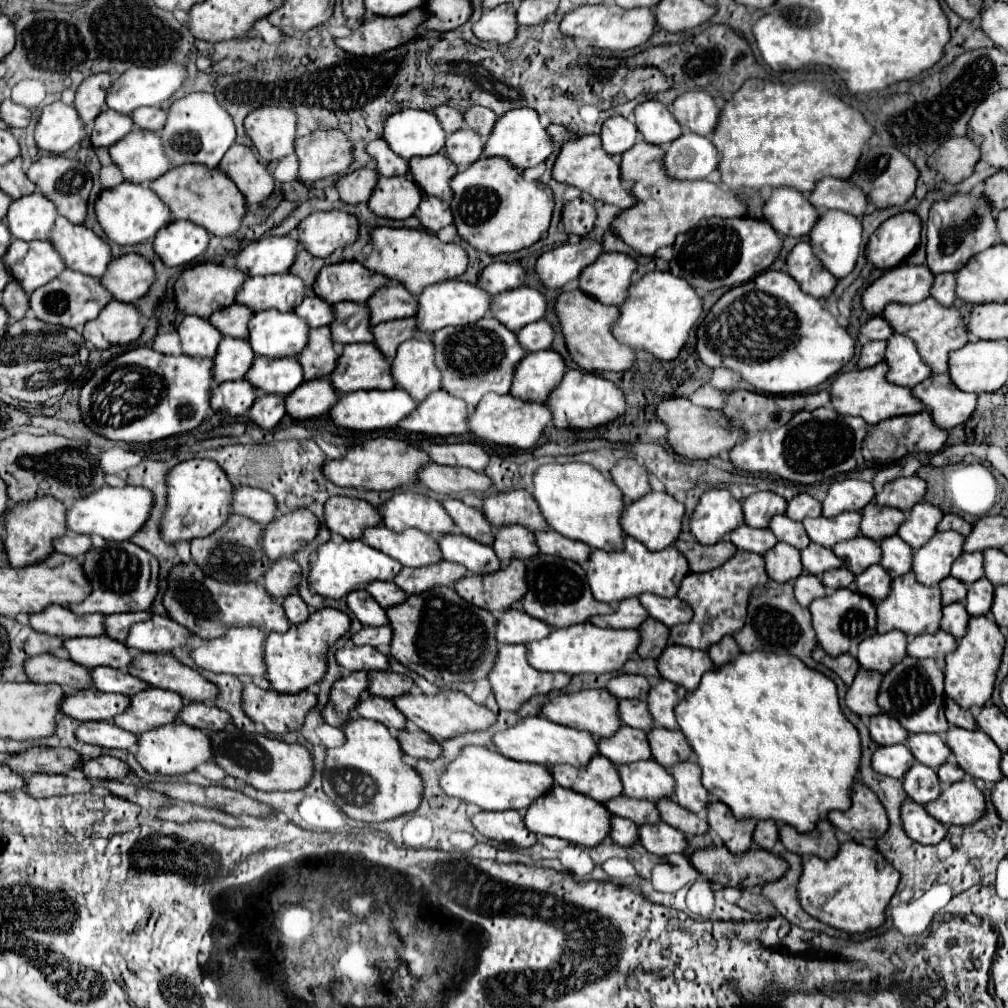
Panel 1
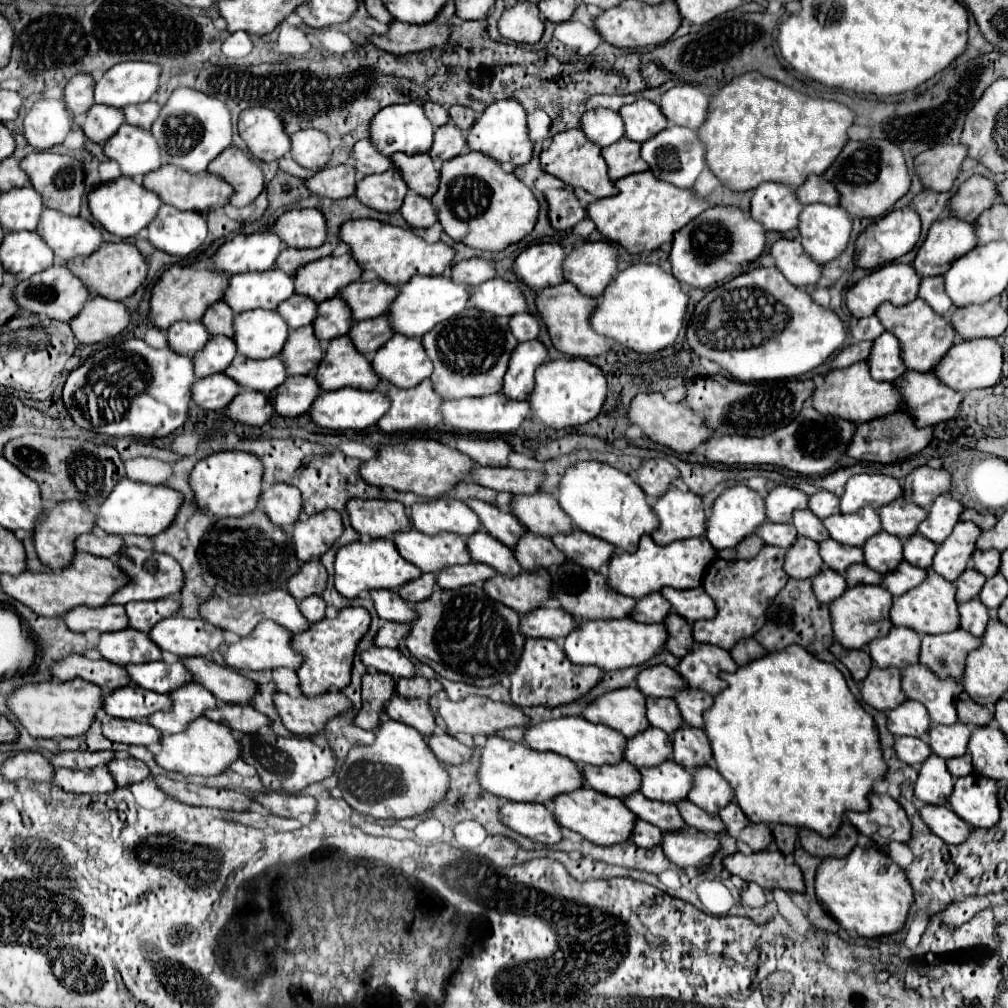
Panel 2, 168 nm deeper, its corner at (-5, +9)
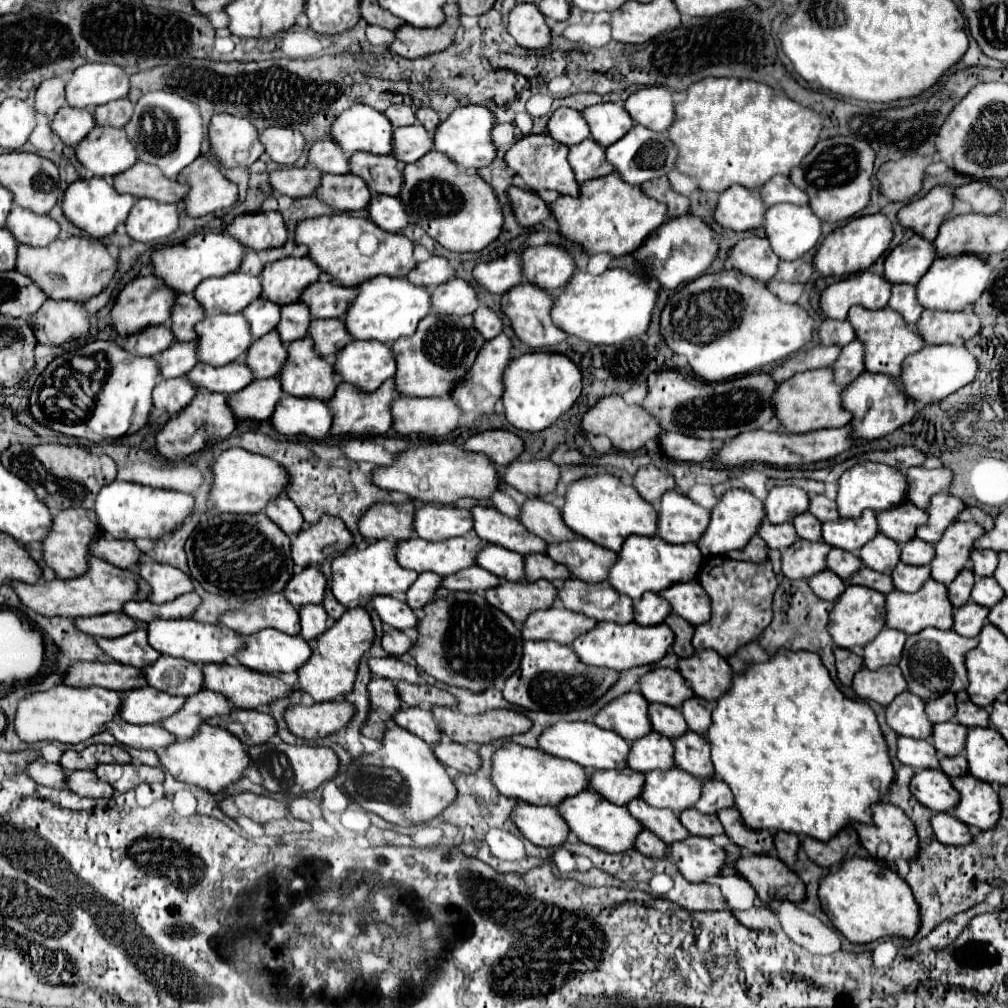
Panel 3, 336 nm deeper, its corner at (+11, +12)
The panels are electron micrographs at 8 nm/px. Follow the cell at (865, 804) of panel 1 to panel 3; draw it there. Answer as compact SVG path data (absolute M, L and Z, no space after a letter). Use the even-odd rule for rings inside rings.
M888 802L872 804L872 824L852 822L852 826L872 858L886 862L894 862L898 858L910 860L918 852L914 824L900 808Z

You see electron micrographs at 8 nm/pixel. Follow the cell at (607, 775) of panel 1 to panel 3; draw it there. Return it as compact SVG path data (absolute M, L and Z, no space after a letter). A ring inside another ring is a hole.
M632 768L622 770L594 770L588 780L590 788L594 788L600 796L604 796L608 802L616 806L624 806L626 800L638 798L644 774L636 772Z

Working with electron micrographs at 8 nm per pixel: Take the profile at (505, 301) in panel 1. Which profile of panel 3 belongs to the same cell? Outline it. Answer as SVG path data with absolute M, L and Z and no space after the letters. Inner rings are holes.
M452 278L446 284L440 284L432 290L432 306L434 312L438 314L472 314L480 306L478 294L474 288L462 280L462 278Z

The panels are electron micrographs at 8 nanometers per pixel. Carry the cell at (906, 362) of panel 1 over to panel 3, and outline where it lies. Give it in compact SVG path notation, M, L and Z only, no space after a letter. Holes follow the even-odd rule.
M854 340L852 344L842 348L842 354L838 362L834 362L834 376L836 382L842 386L848 386L864 372L864 344L860 340Z

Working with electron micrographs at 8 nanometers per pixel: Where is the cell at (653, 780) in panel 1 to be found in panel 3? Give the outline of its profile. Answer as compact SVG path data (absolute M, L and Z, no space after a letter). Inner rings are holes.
M670 768L664 772L652 770L652 772L646 772L644 778L646 778L646 782L644 782L640 798L644 798L654 808L668 808L678 814L686 808L692 808L696 804L696 800L700 798L700 782L696 778L692 778L688 772L682 772L680 768Z

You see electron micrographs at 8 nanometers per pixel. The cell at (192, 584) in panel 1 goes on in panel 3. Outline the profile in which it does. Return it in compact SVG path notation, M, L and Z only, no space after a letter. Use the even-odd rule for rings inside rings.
M268 592L254 600L245 601L240 609L220 614L218 622L240 636L248 636L264 628L276 628L286 634L300 632L298 612L288 600L284 600L282 592Z

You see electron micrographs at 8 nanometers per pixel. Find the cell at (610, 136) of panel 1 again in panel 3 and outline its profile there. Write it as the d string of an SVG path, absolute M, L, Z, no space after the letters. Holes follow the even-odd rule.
M558 108L548 122L548 130L554 140L558 140L560 144L566 144L566 146L580 144L582 140L592 136L588 122L574 108Z

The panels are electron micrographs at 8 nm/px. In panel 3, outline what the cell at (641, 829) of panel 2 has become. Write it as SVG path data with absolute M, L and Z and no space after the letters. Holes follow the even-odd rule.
M642 830L638 836L636 836L636 844L634 848L644 854L644 856L652 856L652 858L664 858L666 856L666 844L656 836L652 834L650 830Z

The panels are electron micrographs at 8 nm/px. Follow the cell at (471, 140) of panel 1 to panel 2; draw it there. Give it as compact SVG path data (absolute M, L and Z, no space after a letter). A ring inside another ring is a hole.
M446 123L434 131L434 143L428 151L428 155L436 163L444 163L464 151L464 135L454 123Z

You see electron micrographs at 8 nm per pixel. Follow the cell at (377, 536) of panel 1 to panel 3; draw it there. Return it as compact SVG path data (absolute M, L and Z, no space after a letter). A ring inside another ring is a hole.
M418 536L396 542L396 558L402 568L414 572L436 572L448 576L460 568L476 564L476 552L482 540L478 536L458 536L438 542L428 542Z

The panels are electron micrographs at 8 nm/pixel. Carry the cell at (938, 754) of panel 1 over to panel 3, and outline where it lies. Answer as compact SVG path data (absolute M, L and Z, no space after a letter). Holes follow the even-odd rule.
M942 722L942 724L936 724L934 730L932 730L930 742L936 748L936 752L946 754L946 756L958 756L964 750L966 726L962 726L958 722Z

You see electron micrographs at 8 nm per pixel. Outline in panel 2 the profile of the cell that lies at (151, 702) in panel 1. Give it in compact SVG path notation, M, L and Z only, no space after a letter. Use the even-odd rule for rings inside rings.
M196 683L186 685L178 691L172 691L170 695L172 695L172 701L174 701L172 711L156 713L156 715L148 717L148 723L158 727L166 735L186 731L188 725L194 719L202 717L206 709L214 709L218 705L216 697L208 689L204 689Z

